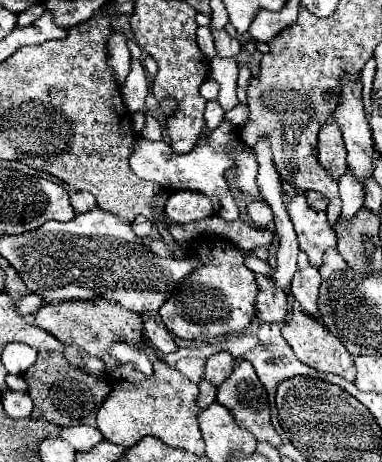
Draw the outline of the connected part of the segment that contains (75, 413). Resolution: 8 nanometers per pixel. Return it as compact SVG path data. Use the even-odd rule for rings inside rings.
M40 351L38 361L22 375L28 385L28 395L34 401L32 419L46 419L60 427L70 425L96 425L96 413L102 407L104 399L110 393L110 385L106 381L98 381L98 377L90 377L88 373L72 367L62 353Z

